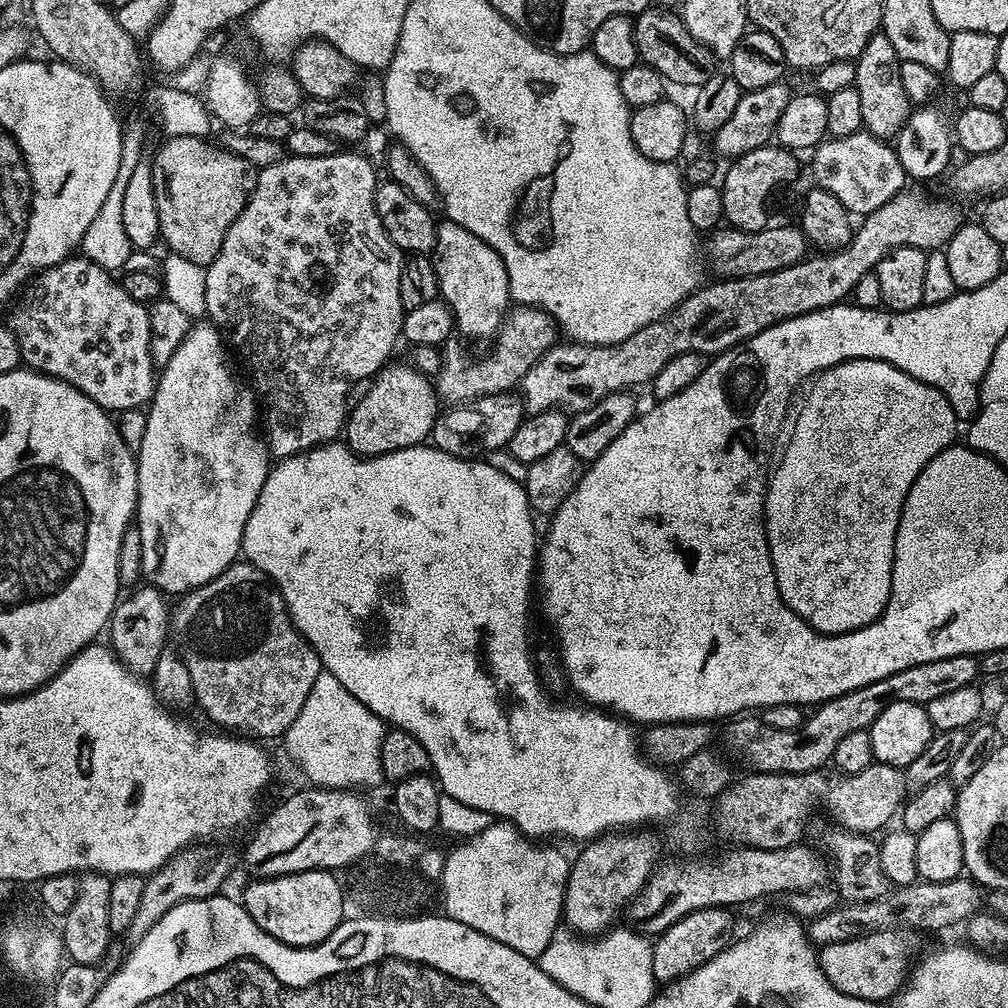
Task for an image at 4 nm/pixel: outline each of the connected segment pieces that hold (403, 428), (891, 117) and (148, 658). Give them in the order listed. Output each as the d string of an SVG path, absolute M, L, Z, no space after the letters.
M389 363L376 373L370 392L346 417L346 443L357 456L381 456L424 444L438 415L438 393L433 381L411 363Z
M881 30L876 32L868 39L862 54L855 59L856 63L856 81L854 87L858 90L858 98L862 101L862 122L863 131L871 136L877 136L879 140L888 142L900 135L902 126L908 121L914 105L906 98L906 90L902 90L902 74L900 73L900 56L894 50L890 38Z
M151 586L143 587L132 590L137 592L130 593L128 597L125 595L117 603L106 629L112 653L137 678L151 677L170 640L170 604L164 601L167 600L165 593Z

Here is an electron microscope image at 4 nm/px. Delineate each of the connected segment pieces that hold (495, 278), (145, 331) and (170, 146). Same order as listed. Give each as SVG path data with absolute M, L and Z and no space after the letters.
M444 218L436 225L436 244L430 253L438 274L439 299L443 300L456 319L455 331L461 337L495 337L500 323L510 308L508 275L502 258L482 238L470 234L453 220Z
M76 254L69 259L58 262L53 268L45 268L43 272L33 276L27 287L19 293L18 299L11 305L8 314L6 326L12 331L14 338L18 340L21 361L31 371L41 372L43 376L52 376L55 380L61 380L70 386L74 386L79 392L89 396L99 408L103 408L109 414L119 414L131 408L147 405L151 401L157 377L154 372L152 376L152 371L154 371L152 363L152 327L148 321L148 308L139 304L134 298L130 298L130 294L126 294L123 283L102 266L84 259L83 255Z
M174 136L163 142L152 156L159 239L168 243L169 253L186 258L186 262L206 266L222 250L226 230L230 230L251 198L257 169L246 158L236 156L223 146L215 148L199 136Z

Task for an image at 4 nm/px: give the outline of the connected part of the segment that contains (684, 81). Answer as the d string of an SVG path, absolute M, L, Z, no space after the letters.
M653 6L635 17L632 37L636 40L636 54L643 63L658 70L669 85L681 84L684 88L695 90L717 75L718 57L712 53L690 30L686 30L684 17L679 11Z

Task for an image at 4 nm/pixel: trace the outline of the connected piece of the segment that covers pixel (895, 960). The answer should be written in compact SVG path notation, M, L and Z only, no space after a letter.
M899 927L878 928L849 940L823 945L818 952L820 969L835 988L850 998L883 1002L893 995L893 999L910 976L908 959L912 956L912 944L908 936L909 933Z

